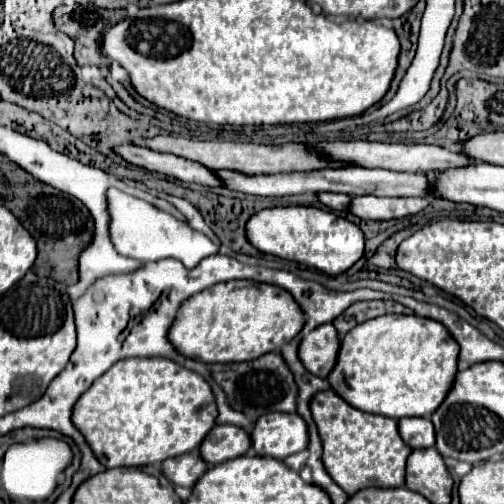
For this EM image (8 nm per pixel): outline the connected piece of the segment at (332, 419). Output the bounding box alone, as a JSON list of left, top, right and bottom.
[310,389,412,495]

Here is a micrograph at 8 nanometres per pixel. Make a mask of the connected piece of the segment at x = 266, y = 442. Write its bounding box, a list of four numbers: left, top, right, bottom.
[240,413,308,459]

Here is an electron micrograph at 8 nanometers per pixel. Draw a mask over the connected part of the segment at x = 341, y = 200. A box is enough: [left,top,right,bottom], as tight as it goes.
[318,193,350,211]

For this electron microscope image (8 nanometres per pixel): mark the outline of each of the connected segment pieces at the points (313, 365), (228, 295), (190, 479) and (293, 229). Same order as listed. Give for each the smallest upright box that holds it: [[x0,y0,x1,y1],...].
[[298,323,338,377],[168,281,304,365],[162,451,206,502],[246,207,364,275]]

